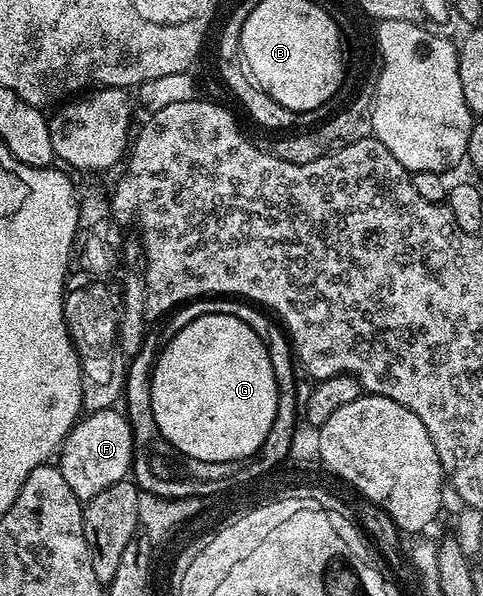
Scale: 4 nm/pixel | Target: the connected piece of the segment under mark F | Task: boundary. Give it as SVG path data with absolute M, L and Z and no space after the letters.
M119 408L103 409L81 416L58 450L58 468L62 479L66 479L70 491L74 491L74 495L81 503L88 502L111 484L116 484L129 476L132 445L134 438L131 423Z

